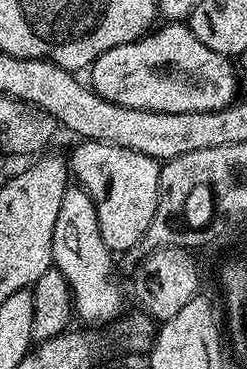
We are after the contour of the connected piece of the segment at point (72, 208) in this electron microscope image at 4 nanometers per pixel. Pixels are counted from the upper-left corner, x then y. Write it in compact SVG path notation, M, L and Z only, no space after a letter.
M70 185L63 193L59 218L55 220L53 267L61 271L69 282L69 290L73 292L73 309L76 318L85 322L82 324L109 323L122 314L121 287L113 280L112 258L114 256L103 241L103 233L99 233L99 217L91 197L80 185Z

